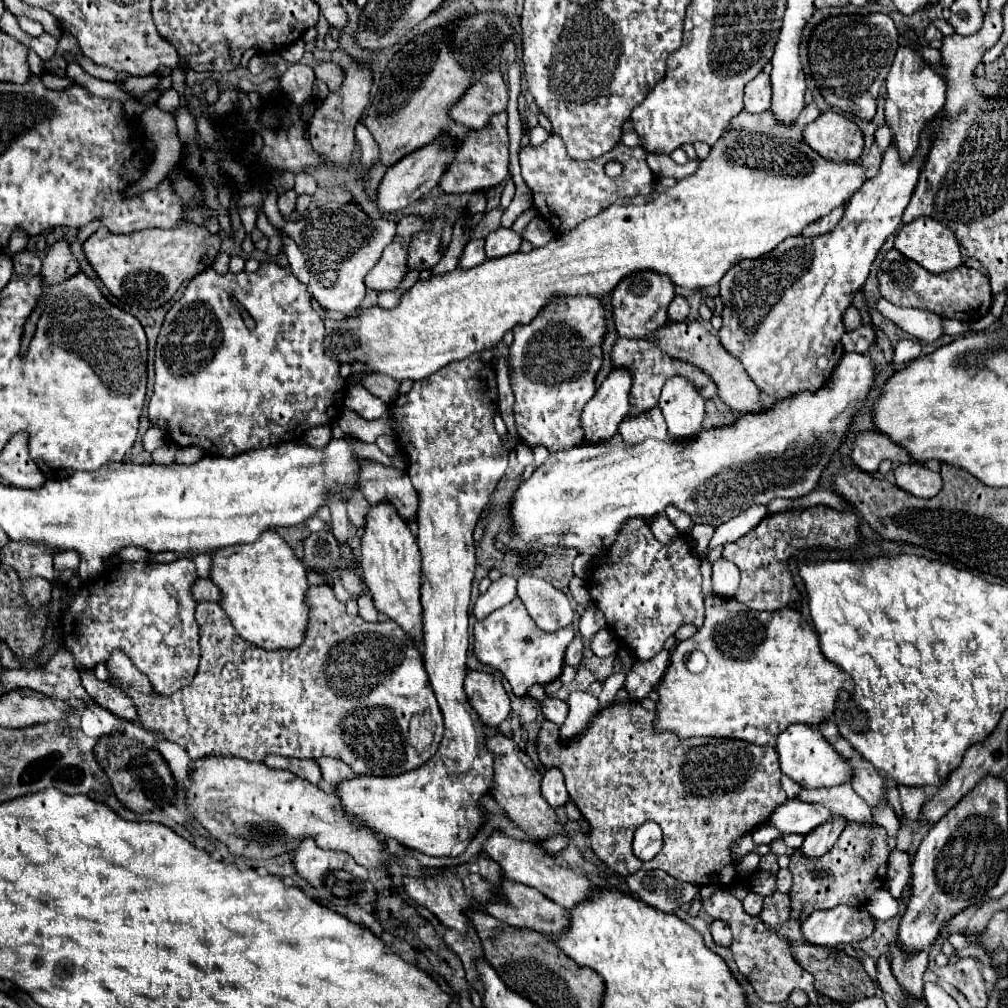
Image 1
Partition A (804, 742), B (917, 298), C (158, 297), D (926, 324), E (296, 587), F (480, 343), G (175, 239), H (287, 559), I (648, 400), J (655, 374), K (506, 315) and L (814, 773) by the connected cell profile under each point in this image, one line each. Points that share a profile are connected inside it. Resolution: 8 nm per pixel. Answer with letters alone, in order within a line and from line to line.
A L
B
C G
D
E H
F K
I J

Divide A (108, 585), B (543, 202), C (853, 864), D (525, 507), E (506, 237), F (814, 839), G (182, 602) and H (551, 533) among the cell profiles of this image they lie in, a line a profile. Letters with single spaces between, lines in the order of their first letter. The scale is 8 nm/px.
A G
B
C
D H
E
F

